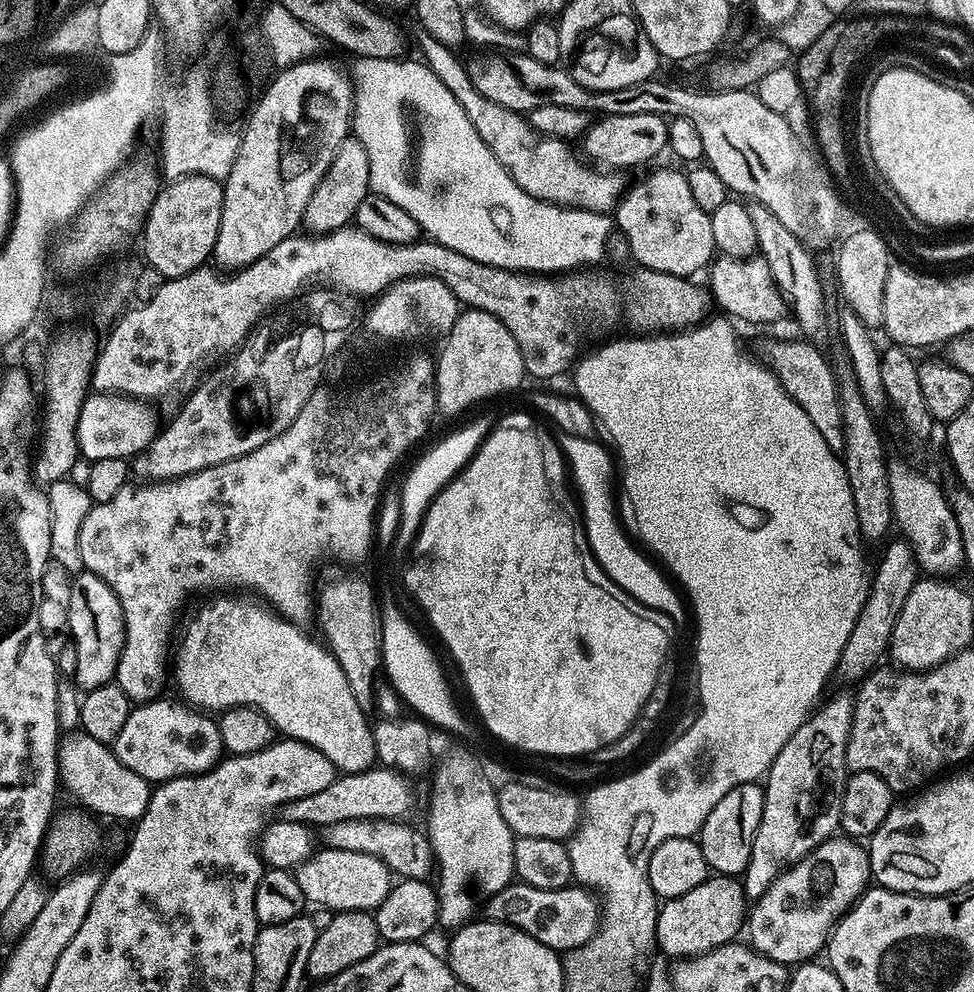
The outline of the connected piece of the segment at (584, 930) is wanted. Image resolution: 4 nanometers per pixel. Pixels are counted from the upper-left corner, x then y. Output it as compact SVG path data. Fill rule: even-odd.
M513 882L488 899L486 911L487 919L514 926L530 934L530 938L538 938L542 946L550 946L561 954L571 953L585 944L600 927L597 897L583 886L542 890L538 886Z

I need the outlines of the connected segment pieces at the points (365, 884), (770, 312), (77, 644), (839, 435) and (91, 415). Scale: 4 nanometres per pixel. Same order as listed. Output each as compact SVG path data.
M327 846L313 851L294 875L309 905L337 912L372 912L386 898L394 883L393 873L376 856Z
M759 254L745 257L717 255L711 261L706 275L708 275L706 284L715 307L729 312L724 314L731 317L733 321L745 320L748 324L776 324L786 316L784 299L763 256Z
M85 570L75 573L71 577L66 615L68 632L72 635L69 636L70 642L74 650L78 650L78 670L74 677L76 687L87 690L113 683L124 645L124 615L114 590L110 590L110 586L106 586L106 582L92 572Z
M807 339L800 340L768 340L764 344L766 363L778 378L780 385L802 406L810 422L818 426L822 438L826 438L826 446L838 454L844 451L844 423L842 422L842 406L840 405L840 387L837 377L833 376L828 360L815 348L815 343Z
M92 392L85 395L76 430L80 456L91 462L102 458L128 460L141 455L158 431L156 412L152 408L155 407L151 403L137 400L135 396L121 396L115 392Z

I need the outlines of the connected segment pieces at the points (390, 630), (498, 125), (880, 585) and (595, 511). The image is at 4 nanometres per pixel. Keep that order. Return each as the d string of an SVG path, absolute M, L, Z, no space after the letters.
M388 604L385 607L383 605L379 613L379 618L383 634L384 672L387 674L392 688L395 689L396 695L399 696L407 707L409 705L415 711L413 713L417 717L430 723L433 727L436 725L452 734L460 736L470 733L472 726L456 706L442 668L433 650L428 646L421 634L408 622L401 610L394 604Z
M421 31L420 52L425 64L438 78L442 78L442 86L458 98L458 106L466 110L466 118L470 118L470 126L478 130L478 138L490 146L494 158L502 162L502 166L530 194L539 200L549 200L552 204L563 204L574 208L586 208L591 212L611 213L619 204L621 196L626 191L626 183L619 171L601 170L591 163L585 162L579 155L571 152L569 145L563 140L555 140L553 136L541 136L528 126L523 115L506 106L498 106L488 98L482 98L478 90L470 82L467 69L455 56L457 54L451 47L432 38L430 34Z
M903 538L891 540L889 539L883 545L885 546L884 553L881 554L880 561L876 564L876 573L871 573L870 576L868 596L864 600L862 610L854 622L854 630L850 632L850 638L847 639L836 665L834 674L838 680L840 678L848 682L858 682L881 663L880 658L883 655L885 657L888 644L894 634L896 616L902 610L911 588L915 586L921 575L922 569L916 563L916 555L907 540Z
M561 435L559 439L560 448L564 451L565 458L563 457L563 459L566 461L566 468L570 473L571 483L572 480L576 483L577 493L575 492L575 495L578 497L578 512L582 517L584 534L588 537L588 545L592 547L592 553L596 556L596 561L600 563L604 573L619 588L626 590L626 594L633 596L644 607L652 609L653 613L659 614L665 621L673 620L676 624L682 623L684 612L686 616L686 604L681 593L674 587L673 581L655 563L652 565L635 548L637 545L631 539L628 541L624 537L625 529L618 519L617 509L614 507L614 460L609 449L607 447L604 449L597 441L598 439L591 436Z

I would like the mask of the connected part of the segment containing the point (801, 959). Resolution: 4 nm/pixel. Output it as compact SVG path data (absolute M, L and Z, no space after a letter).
M829 838L812 852L806 853L799 861L780 873L775 881L760 897L754 900L746 916L747 943L755 952L785 966L795 966L811 961L816 951L828 942L828 933L836 921L851 907L853 901L864 893L870 884L870 865L867 851L859 848L852 838Z

